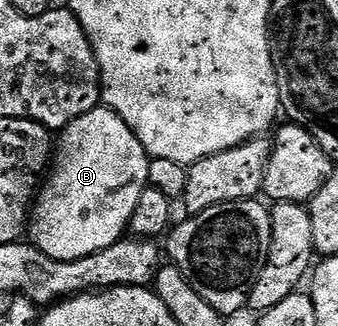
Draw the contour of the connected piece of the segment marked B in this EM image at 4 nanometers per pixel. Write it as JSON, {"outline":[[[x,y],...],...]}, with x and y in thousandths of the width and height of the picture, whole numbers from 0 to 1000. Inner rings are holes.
{"outline":[[[293,328],[260,340],[260,353],[237,353],[169,411],[142,540],[95,629],[83,681],[86,736],[130,782],[180,801],[249,794],[364,736],[385,696],[391,647],[402,647],[402,620],[444,564],[438,512],[447,491],[444,472],[432,466],[414,426],[402,426],[379,377],[367,377],[367,365],[355,365],[355,353],[343,353],[328,334]]]}

